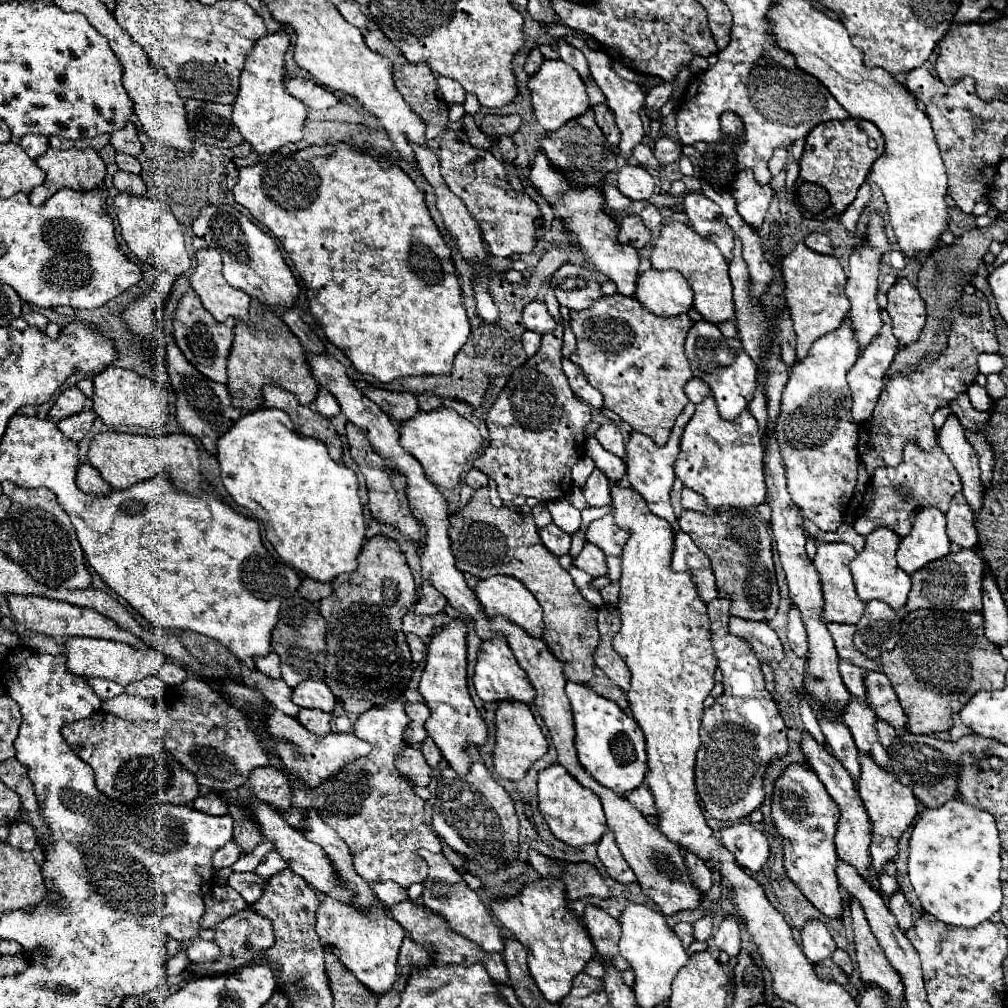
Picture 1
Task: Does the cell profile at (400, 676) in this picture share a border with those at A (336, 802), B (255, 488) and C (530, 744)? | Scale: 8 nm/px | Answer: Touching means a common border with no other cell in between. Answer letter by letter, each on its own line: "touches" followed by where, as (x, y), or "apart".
A: touches (381, 704)
B: touches (356, 560)
C: apart

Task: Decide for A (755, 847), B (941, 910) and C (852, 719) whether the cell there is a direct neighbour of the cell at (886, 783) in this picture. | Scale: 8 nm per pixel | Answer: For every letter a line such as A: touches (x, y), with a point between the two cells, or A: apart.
A: apart
B: touches (916, 819)
C: touches (874, 760)

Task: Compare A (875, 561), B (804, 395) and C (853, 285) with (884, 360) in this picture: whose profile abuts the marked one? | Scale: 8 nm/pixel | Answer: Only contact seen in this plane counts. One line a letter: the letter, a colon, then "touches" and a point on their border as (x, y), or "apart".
A: apart
B: touches (850, 390)
C: touches (873, 340)

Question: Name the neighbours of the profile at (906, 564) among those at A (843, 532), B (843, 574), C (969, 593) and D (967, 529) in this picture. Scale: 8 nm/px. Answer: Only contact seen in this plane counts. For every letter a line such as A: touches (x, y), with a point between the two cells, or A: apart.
A: apart
B: apart
C: touches (929, 562)
D: touches (945, 529)

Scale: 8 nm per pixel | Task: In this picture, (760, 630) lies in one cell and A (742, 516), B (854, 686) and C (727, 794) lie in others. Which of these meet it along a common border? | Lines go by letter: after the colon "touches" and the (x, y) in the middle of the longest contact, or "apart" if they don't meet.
A: touches (749, 619)
B: apart
C: touches (743, 640)

